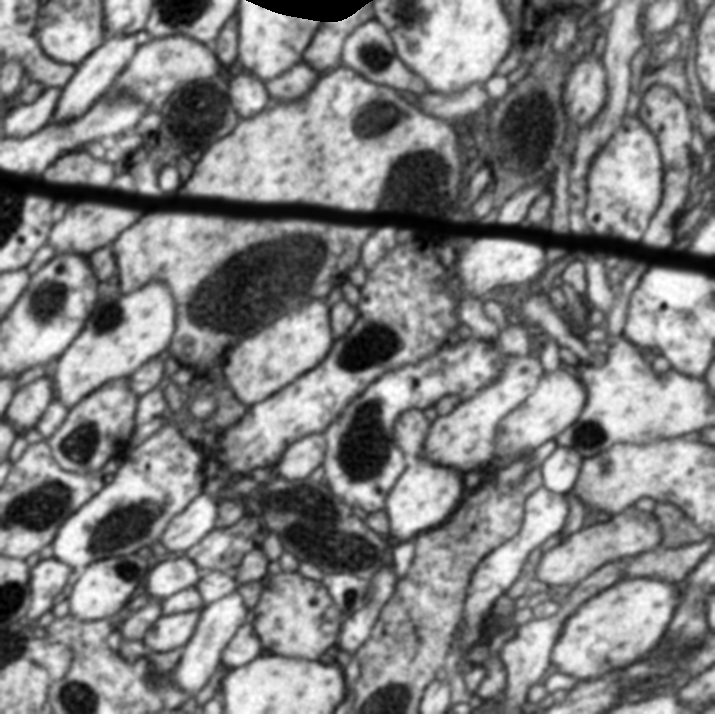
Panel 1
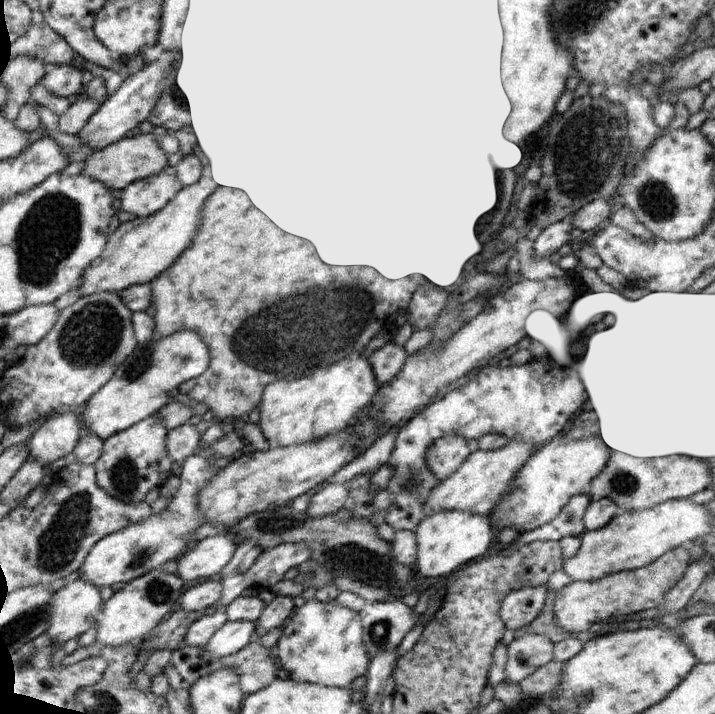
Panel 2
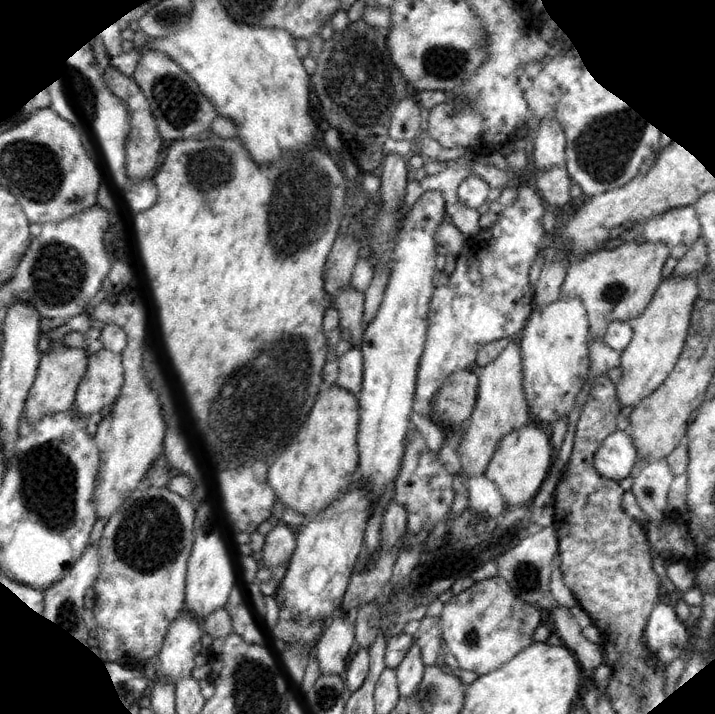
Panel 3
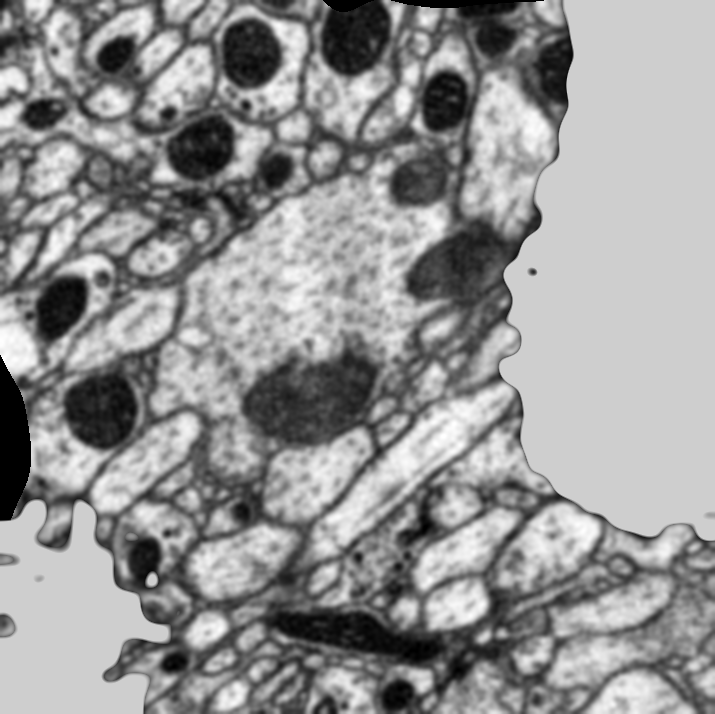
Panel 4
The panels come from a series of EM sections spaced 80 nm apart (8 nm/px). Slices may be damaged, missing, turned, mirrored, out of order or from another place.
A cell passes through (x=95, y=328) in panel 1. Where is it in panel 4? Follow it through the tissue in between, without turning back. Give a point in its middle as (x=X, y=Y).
(x=135, y=473)

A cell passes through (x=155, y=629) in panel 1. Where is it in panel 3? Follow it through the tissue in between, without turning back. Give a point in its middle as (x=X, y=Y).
(x=410, y=674)

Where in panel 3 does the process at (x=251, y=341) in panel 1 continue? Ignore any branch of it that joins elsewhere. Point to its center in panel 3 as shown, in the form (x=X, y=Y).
(x=318, y=469)

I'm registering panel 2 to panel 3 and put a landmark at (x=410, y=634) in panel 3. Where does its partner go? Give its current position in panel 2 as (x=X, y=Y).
(x=263, y=606)

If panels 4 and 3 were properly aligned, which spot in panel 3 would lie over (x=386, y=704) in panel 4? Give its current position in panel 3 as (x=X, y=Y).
(x=524, y=594)

